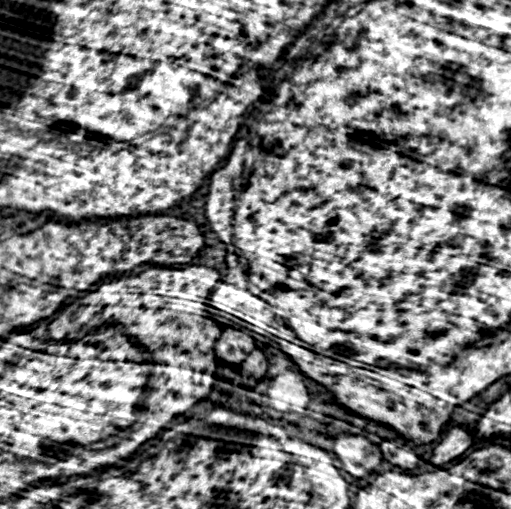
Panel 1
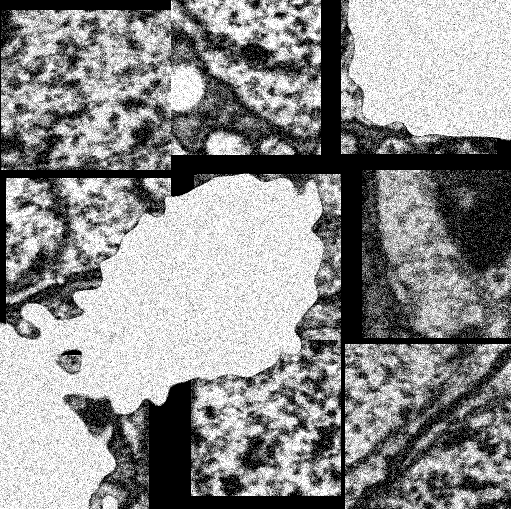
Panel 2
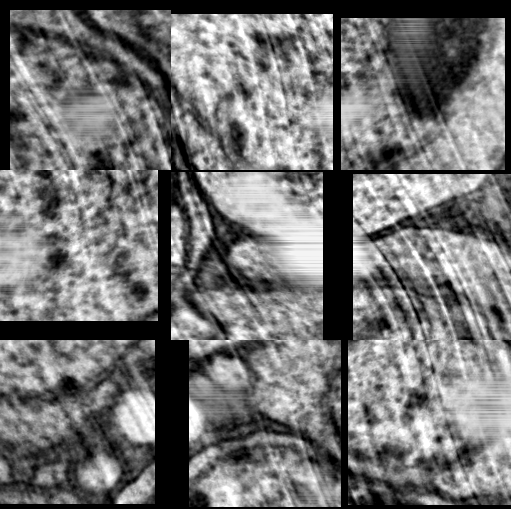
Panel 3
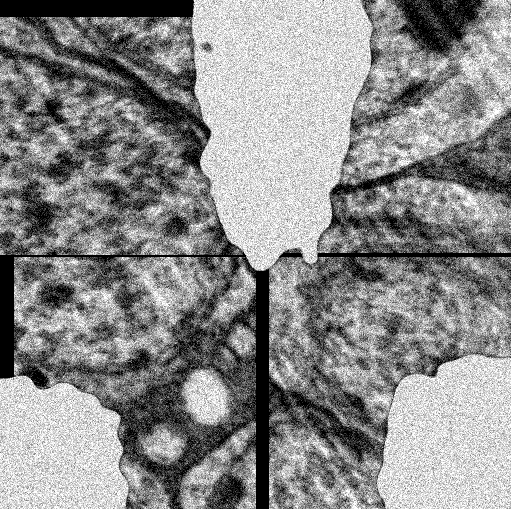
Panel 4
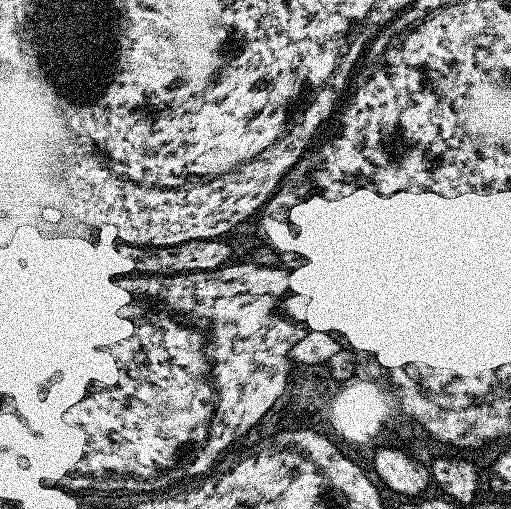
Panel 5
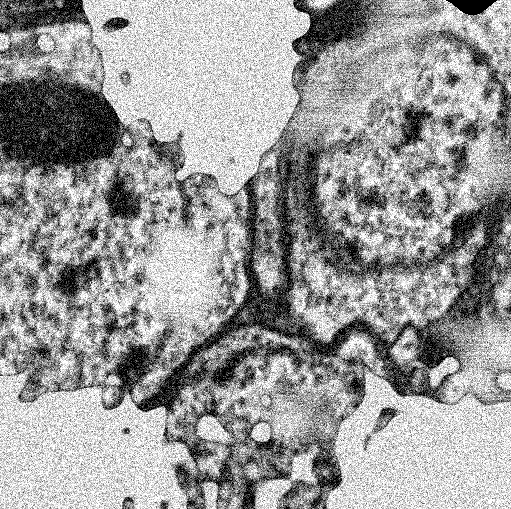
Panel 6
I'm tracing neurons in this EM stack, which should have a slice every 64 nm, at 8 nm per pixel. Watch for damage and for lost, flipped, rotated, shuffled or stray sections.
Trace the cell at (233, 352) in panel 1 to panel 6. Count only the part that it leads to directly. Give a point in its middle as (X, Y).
(403, 352)

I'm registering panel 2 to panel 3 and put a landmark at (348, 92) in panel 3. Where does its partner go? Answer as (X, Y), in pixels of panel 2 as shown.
(36, 76)

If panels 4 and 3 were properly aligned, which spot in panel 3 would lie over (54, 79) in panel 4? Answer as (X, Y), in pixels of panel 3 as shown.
(86, 61)

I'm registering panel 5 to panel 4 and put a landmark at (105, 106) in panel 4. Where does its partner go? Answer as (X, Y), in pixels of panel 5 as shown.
(379, 92)

